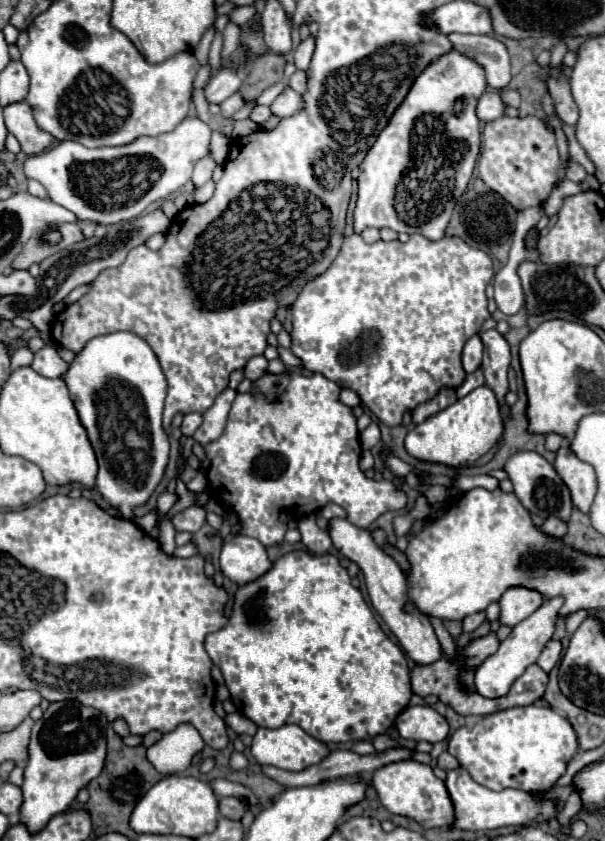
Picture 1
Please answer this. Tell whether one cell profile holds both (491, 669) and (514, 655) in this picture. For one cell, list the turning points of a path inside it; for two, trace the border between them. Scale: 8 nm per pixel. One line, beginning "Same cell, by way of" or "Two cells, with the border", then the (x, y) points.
Same cell, by way of (494, 664)

